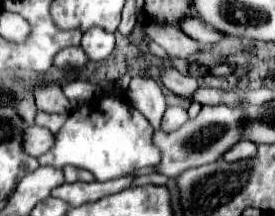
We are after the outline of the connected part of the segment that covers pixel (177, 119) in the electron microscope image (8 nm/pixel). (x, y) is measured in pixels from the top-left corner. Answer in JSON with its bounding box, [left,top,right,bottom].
[161,107,187,131]

